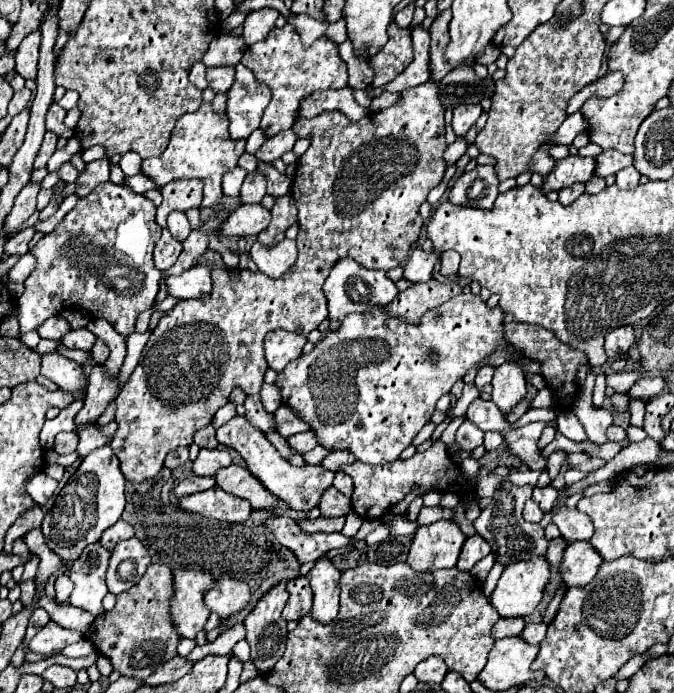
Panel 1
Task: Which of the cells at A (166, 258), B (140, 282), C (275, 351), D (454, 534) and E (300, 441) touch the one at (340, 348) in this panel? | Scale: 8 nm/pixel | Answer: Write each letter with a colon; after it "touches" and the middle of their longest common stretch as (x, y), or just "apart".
A: apart
B: apart
C: touches (288, 363)
D: apart
E: touches (315, 435)

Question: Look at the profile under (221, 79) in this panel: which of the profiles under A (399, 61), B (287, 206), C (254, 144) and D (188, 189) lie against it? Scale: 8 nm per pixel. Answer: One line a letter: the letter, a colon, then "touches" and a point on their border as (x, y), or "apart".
A: apart
B: apart
C: apart
D: apart

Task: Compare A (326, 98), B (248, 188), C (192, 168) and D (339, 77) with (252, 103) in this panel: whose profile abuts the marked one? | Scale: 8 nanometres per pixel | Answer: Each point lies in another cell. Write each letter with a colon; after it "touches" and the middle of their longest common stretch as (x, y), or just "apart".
A: apart
B: apart
C: touches (229, 133)
D: touches (264, 85)

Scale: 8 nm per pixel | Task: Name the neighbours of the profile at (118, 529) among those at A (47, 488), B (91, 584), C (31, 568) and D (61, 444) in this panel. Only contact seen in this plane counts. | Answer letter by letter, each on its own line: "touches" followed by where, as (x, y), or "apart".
A: apart
B: touches (104, 546)
C: apart
D: apart

